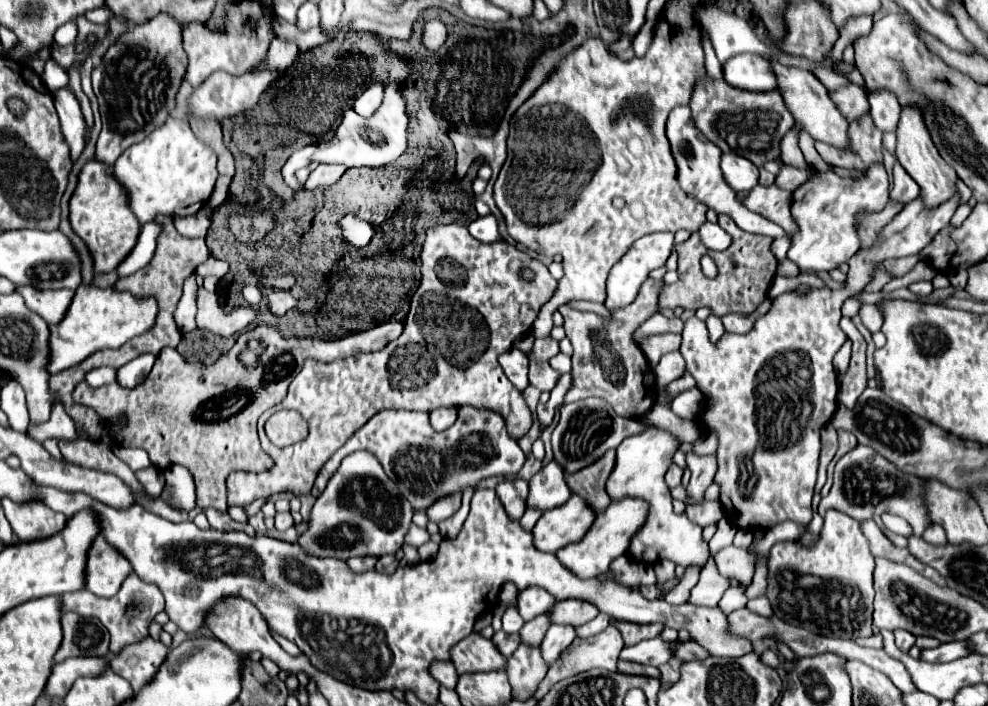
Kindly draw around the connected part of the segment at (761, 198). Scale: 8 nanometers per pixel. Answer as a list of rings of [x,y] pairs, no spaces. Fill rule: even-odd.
[[[756,185],[750,195],[742,201],[750,211],[764,215],[766,219],[778,223],[780,227],[786,227],[786,231],[790,231],[790,235],[796,231],[796,223],[792,221],[790,215],[790,199],[792,193],[780,189],[778,185]]]

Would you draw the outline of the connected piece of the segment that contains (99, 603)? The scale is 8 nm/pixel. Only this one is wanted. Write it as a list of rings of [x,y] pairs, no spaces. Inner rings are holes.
[[[130,573],[114,597],[104,599],[98,595],[90,595],[90,591],[82,589],[82,591],[60,595],[60,609],[62,609],[62,613],[70,613],[70,611],[74,613],[76,611],[80,617],[100,619],[102,625],[108,629],[110,639],[112,639],[110,651],[118,653],[124,645],[134,643],[134,641],[142,639],[144,635],[148,635],[148,623],[154,619],[156,613],[160,613],[164,609],[164,597],[162,597],[162,591],[154,583],[146,583],[138,575]]]

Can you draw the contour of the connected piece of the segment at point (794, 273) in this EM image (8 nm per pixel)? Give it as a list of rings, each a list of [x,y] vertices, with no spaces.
[[[782,261],[779,263],[776,271],[776,275],[780,275],[780,277],[798,277],[800,275],[800,269],[798,269],[798,265],[794,263],[794,261]]]

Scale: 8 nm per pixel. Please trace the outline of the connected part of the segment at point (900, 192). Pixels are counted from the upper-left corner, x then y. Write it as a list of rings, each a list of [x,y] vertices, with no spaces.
[[[896,163],[894,165],[894,173],[892,173],[890,197],[896,199],[896,201],[902,201],[902,203],[910,203],[918,195],[920,195],[918,183],[914,183],[914,179],[906,173],[906,169],[902,169],[902,165]]]

